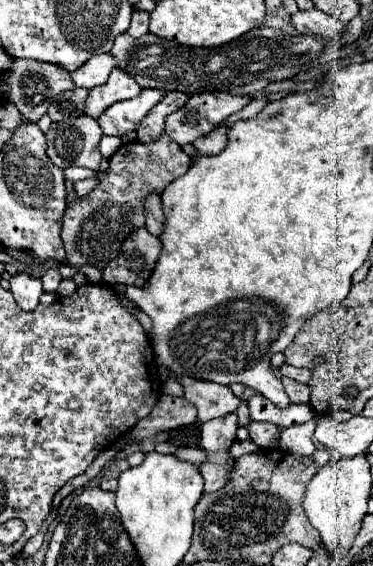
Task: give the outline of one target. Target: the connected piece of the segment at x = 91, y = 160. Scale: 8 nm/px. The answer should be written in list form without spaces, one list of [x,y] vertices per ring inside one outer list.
[[[79,116],[67,122],[53,122],[45,134],[47,156],[55,166],[85,166],[99,170],[99,140],[103,132],[97,120]]]

